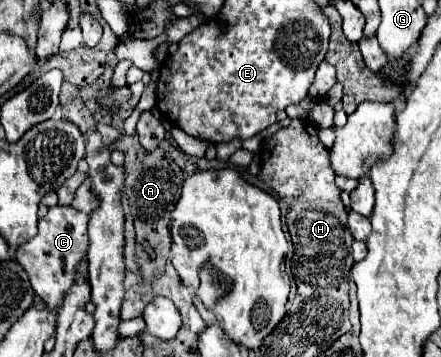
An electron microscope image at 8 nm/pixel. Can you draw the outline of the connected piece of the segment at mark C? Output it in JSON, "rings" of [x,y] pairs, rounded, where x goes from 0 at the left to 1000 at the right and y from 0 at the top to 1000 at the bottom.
{"rings":[[[118,580],[104,608],[86,613],[86,658],[36,697],[36,731],[63,765],[63,782],[91,838],[100,838],[118,866],[145,838],[145,821],[168,787],[172,737],[200,703],[200,608],[163,580]]]}

